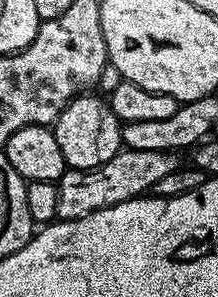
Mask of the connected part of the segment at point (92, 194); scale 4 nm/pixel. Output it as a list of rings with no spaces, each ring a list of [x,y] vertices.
[[[125,147],[108,163],[95,169],[67,168],[66,173],[58,182],[57,220],[71,221],[80,219],[92,211],[100,211],[104,207],[112,207],[116,203],[124,203],[128,199],[136,199],[149,194],[160,179],[172,175],[172,171],[180,168],[179,154],[171,151],[136,151]]]

